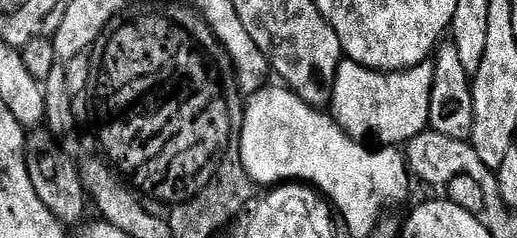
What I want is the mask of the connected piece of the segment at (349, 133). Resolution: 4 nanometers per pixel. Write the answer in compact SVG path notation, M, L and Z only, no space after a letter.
M427 58L410 69L371 70L348 59L336 69L330 88L331 117L347 137L357 141L377 138L384 146L400 146L419 137L428 127L430 92L436 63Z

